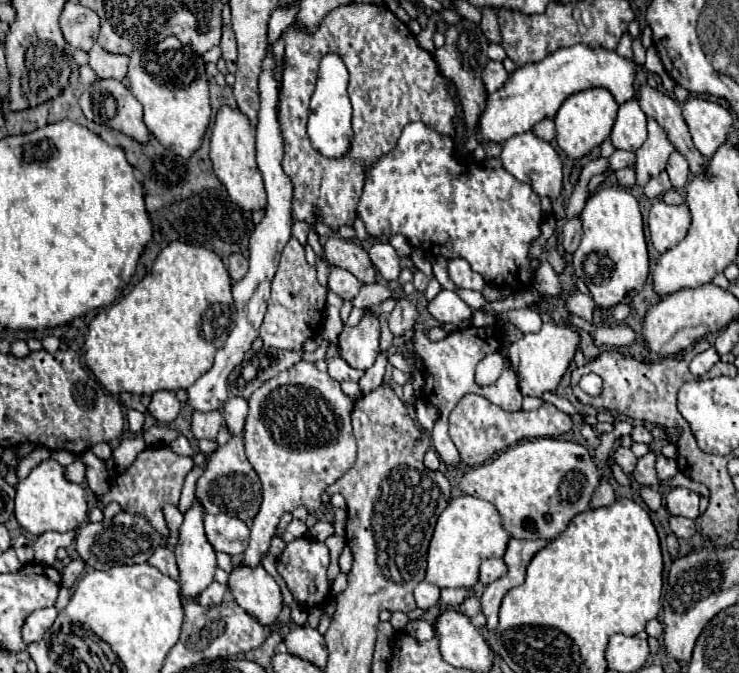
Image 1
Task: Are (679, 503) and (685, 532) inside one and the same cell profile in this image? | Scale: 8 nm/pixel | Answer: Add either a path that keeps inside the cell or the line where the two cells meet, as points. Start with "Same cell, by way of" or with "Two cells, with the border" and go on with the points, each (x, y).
Two cells, with the border (667, 515), (680, 515), (681, 517), (686, 517), (687, 519), (697, 521)

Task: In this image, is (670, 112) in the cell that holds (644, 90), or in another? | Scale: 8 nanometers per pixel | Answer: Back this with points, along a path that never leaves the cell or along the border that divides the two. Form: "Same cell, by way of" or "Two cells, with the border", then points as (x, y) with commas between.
Same cell, by way of (668, 106)

